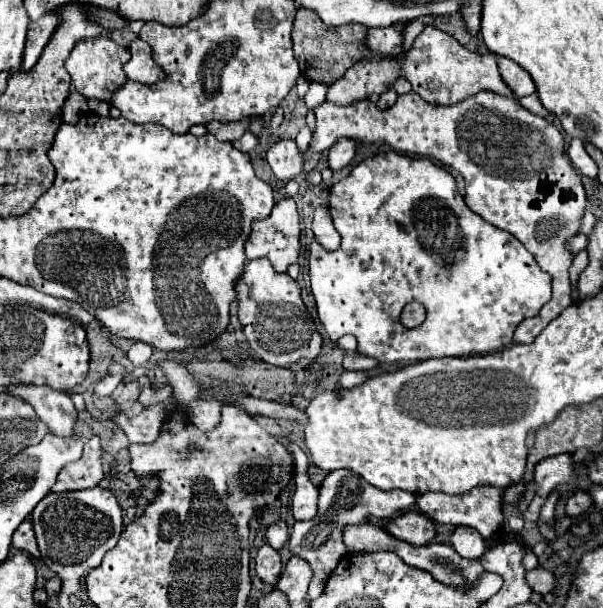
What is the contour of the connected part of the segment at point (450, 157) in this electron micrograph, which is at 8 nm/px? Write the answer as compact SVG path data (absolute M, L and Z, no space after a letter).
M412 91L400 95L388 109L380 109L364 99L348 107L322 103L314 113L316 127L308 151L302 153L292 139L282 139L266 151L268 165L278 179L296 179L308 155L328 151L344 137L360 143L388 143L400 153L432 157L464 177L464 199L476 215L512 233L536 257L538 265L546 273L552 273L550 301L536 317L526 319L516 329L514 341L532 343L550 321L572 305L568 269L574 253L566 247L566 241L580 231L580 221L586 211L586 191L578 171L564 153L564 137L552 123L532 115L518 101L490 91L482 91L448 107L430 105Z

